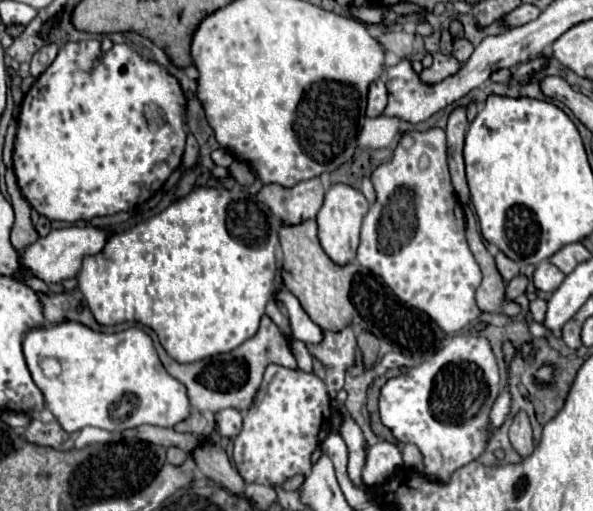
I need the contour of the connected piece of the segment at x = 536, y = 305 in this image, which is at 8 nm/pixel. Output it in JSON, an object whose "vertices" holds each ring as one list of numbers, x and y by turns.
{"vertices":[[536,298,534,302,530,302,530,312,532,312,532,318,534,318,534,322,544,322,544,318,546,318,546,308,548,308,548,304,546,304,546,300,540,300,540,298]]}

